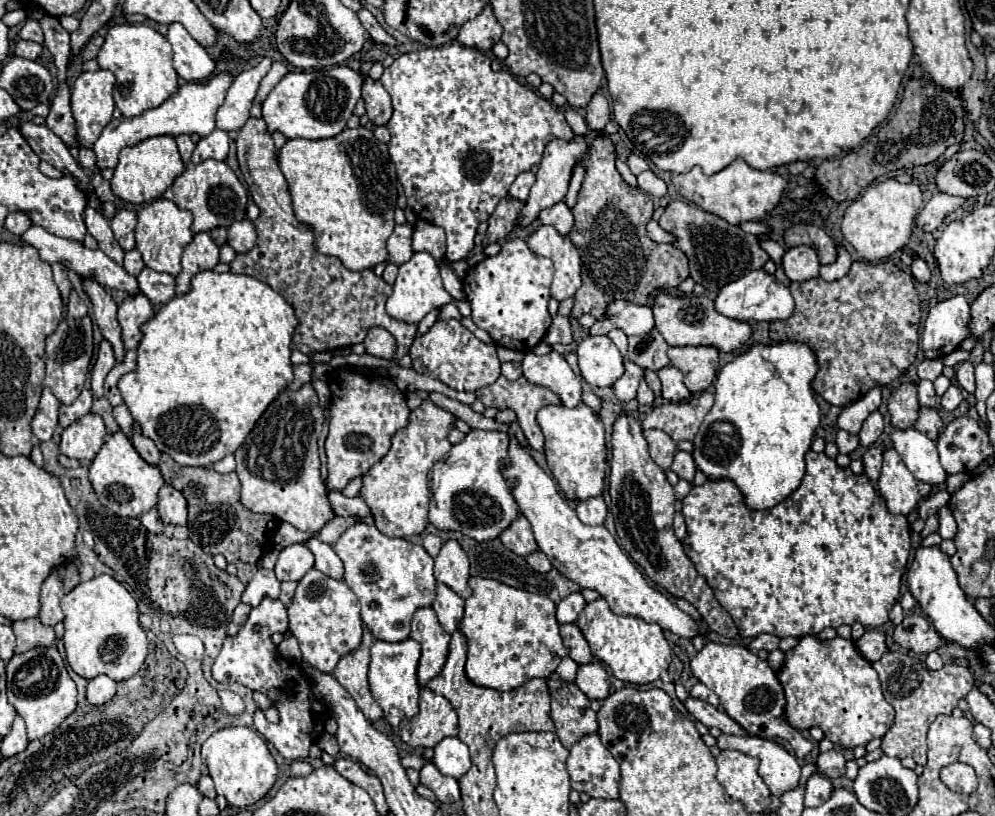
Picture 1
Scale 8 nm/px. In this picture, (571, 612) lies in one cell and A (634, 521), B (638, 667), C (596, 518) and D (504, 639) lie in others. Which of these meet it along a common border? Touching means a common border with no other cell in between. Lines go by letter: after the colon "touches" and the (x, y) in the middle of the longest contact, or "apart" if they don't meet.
A: apart
B: touches (580, 612)
C: apart
D: touches (555, 615)

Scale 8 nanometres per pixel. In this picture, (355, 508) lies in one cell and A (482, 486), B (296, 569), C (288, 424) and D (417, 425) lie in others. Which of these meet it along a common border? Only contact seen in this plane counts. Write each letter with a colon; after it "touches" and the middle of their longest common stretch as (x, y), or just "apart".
A: apart
B: apart
C: touches (330, 504)
D: touches (367, 505)

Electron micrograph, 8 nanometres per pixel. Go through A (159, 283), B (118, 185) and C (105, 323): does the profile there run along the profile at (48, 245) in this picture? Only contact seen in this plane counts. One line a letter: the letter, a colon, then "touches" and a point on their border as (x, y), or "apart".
A: touches (137, 284)
B: apart
C: touches (94, 280)

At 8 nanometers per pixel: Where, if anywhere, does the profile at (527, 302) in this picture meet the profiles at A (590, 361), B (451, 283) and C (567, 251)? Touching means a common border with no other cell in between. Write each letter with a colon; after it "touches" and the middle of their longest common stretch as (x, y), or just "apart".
A: apart
B: touches (462, 288)
C: touches (552, 264)

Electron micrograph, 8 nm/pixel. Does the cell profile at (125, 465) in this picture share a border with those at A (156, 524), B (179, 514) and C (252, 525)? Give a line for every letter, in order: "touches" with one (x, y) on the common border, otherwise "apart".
A: touches (147, 510)
B: touches (158, 493)
C: touches (162, 474)

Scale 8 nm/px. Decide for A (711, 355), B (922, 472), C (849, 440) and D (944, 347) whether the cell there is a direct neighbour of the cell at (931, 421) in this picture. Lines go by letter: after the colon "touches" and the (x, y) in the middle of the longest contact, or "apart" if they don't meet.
A: apart
B: touches (923, 434)
C: apart
D: apart

